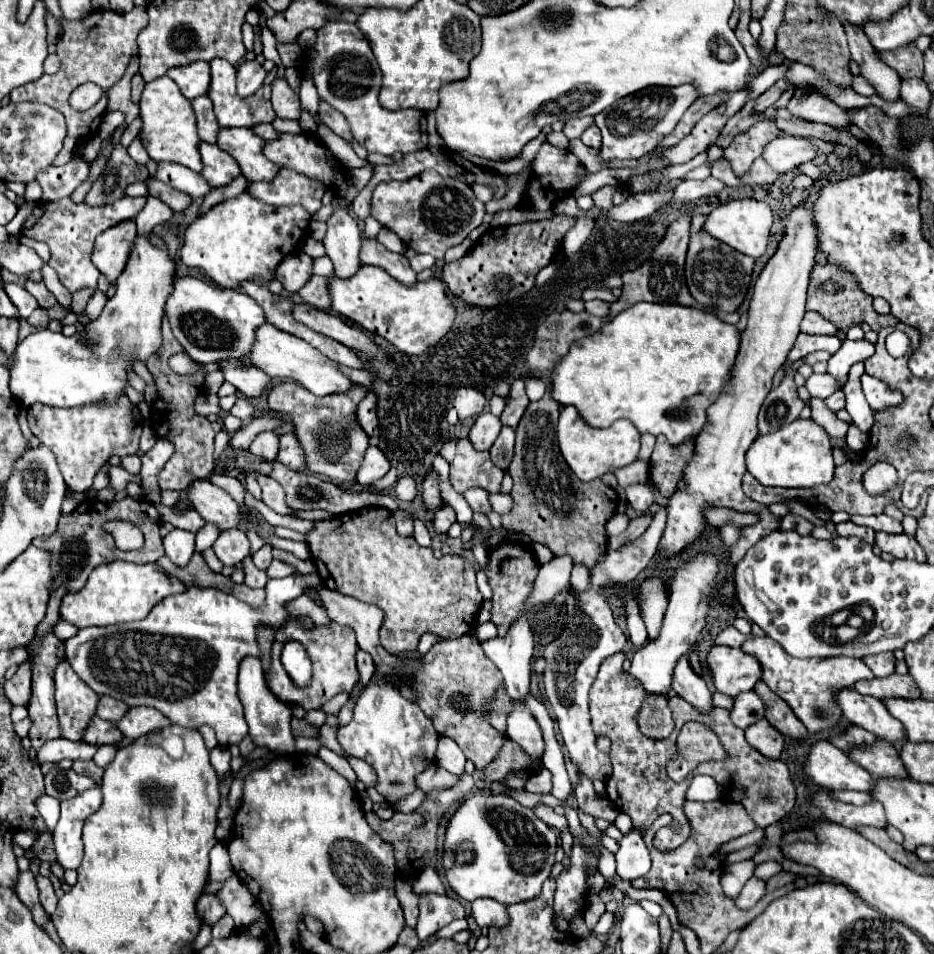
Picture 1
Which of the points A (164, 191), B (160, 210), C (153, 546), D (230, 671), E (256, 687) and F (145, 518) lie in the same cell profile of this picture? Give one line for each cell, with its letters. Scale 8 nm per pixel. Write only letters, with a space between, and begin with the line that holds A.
A
B
C F
D
E

